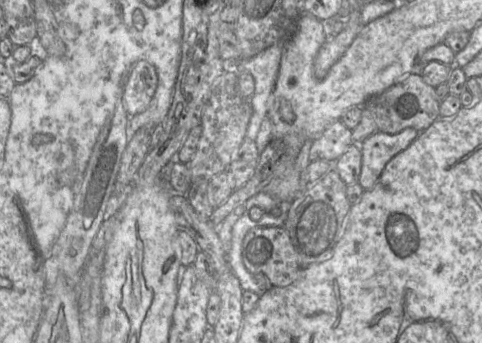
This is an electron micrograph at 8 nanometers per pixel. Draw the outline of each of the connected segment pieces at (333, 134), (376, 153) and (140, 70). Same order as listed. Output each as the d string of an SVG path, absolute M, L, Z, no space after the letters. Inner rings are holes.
M336 121L309 142L308 160L335 162L352 144L352 131L341 121Z
M406 128L396 134L376 131L360 143L362 160L358 183L362 188L371 189L385 165L395 155L408 148L419 133L414 128Z
M140 60L133 65L122 87L123 105L130 117L146 110L155 93L157 82L157 73L151 63Z

